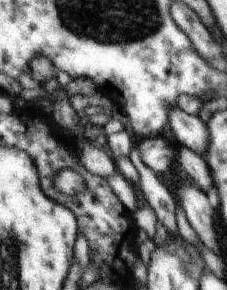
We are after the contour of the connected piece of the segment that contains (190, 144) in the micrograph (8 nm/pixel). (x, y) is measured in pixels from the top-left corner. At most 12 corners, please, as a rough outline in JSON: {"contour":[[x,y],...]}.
{"contour":[[171,105],[168,123],[177,143],[206,156],[206,123]]}

